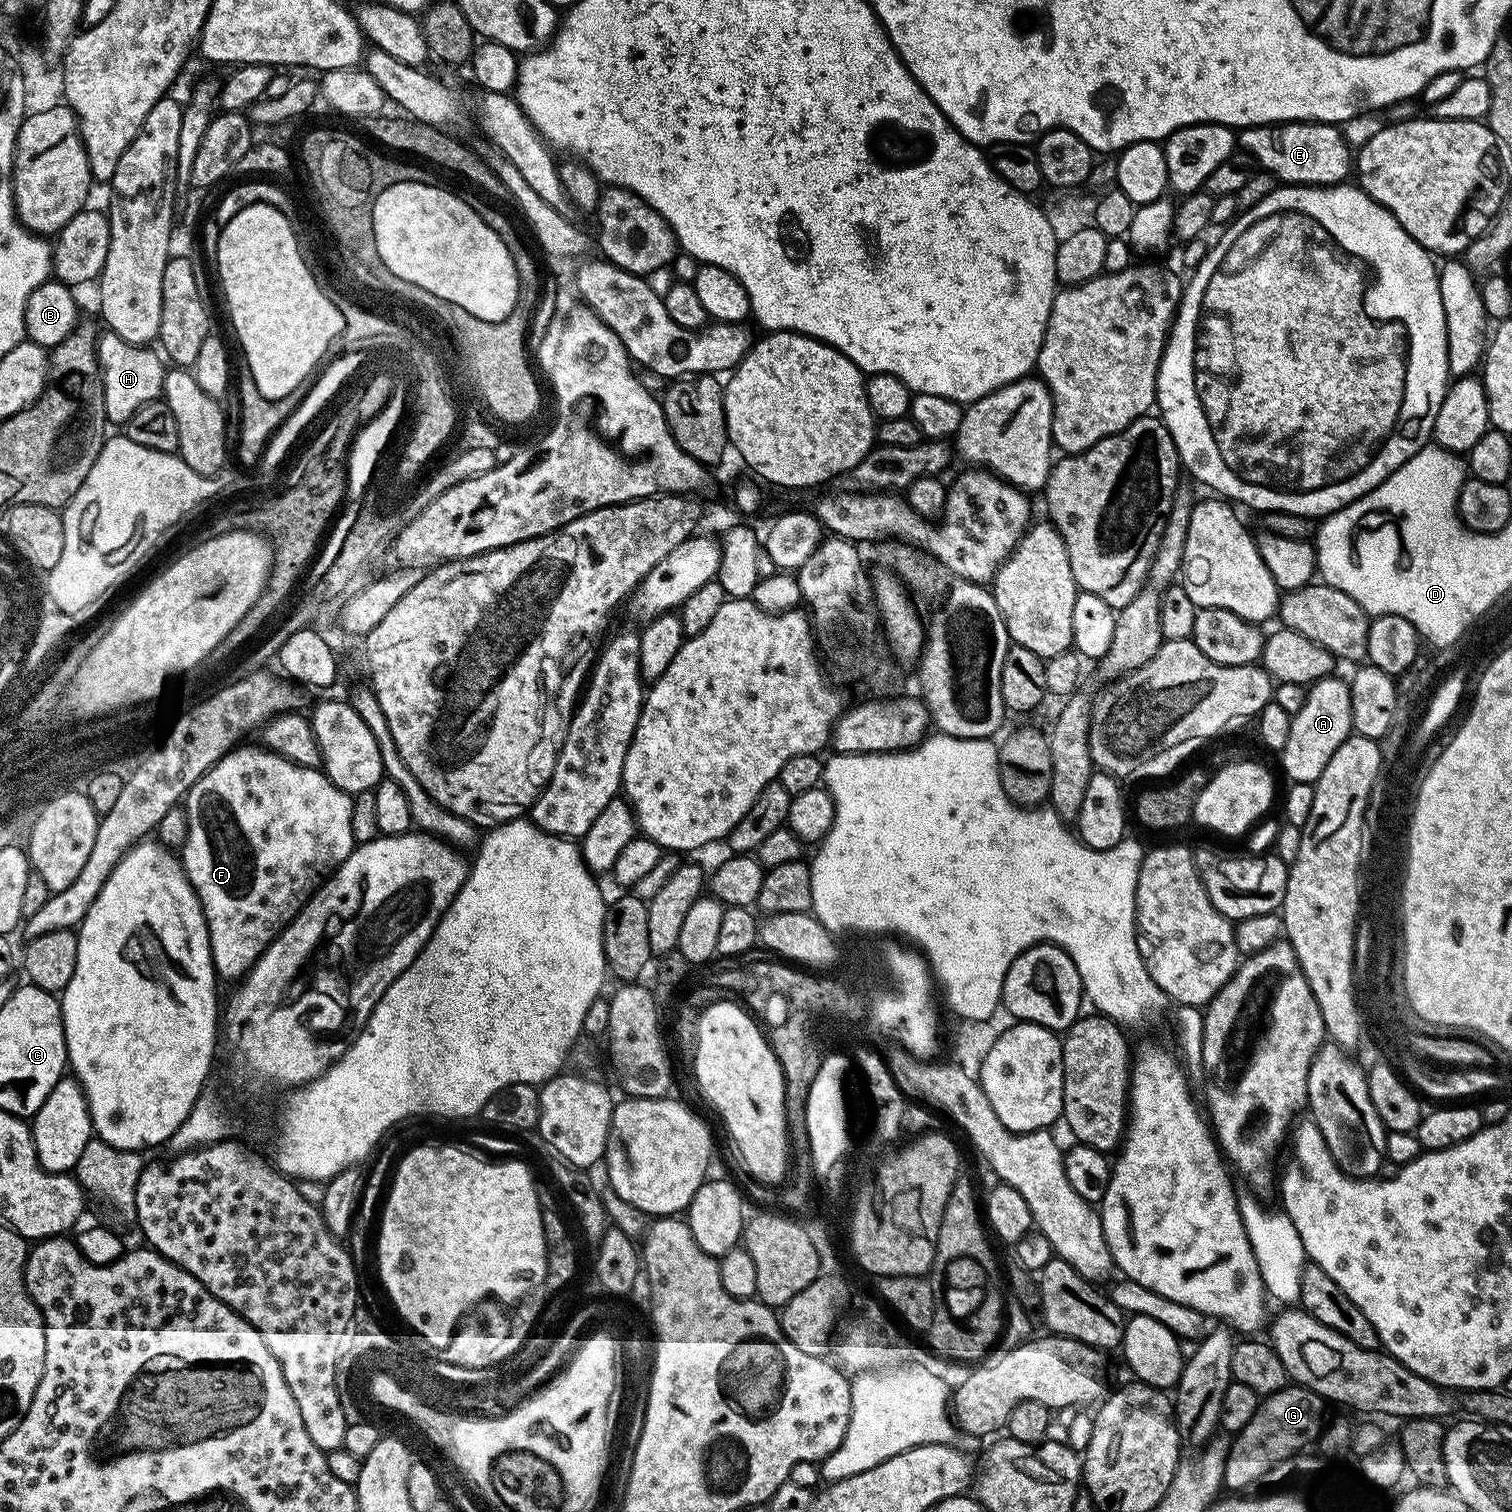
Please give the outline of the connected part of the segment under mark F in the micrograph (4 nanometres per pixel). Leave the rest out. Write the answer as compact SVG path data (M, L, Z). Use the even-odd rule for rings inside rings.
M236 746L225 753L216 764L212 765L200 780L194 782L186 793L182 808L188 821L188 837L183 840L184 856L182 855L182 867L188 875L192 889L204 908L204 917L208 923L208 937L212 947L212 961L216 967L216 975L222 981L239 981L252 971L254 965L260 960L260 956L267 950L269 944L280 934L280 929L288 921L295 918L297 912L304 907L309 896L316 891L318 885L325 878L332 875L342 862L351 854L354 847L352 838L352 801L349 793L343 792L329 776L324 775L320 768L304 768L301 764L294 763L276 752L269 752L263 747L242 748Z

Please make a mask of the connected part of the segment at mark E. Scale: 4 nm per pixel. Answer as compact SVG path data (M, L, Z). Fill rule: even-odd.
M1285 121L1282 125L1273 125L1270 136L1262 126L1245 128L1239 133L1238 144L1243 151L1254 154L1257 165L1263 171L1271 173L1285 185L1331 187L1345 183L1354 164L1352 153L1340 131L1337 125L1320 121Z

